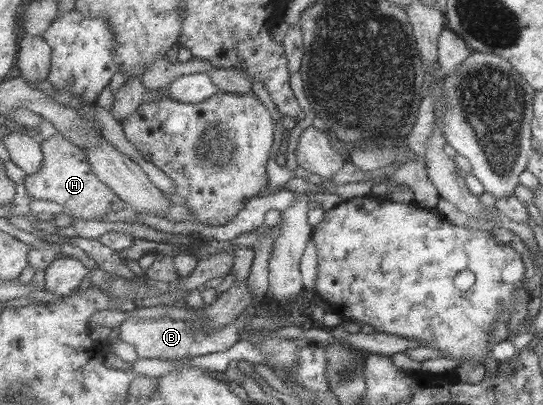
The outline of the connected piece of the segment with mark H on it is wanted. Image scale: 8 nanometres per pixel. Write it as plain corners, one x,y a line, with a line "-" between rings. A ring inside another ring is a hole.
59,132
50,140
40,139
44,162
34,176
26,175
23,179
25,192
30,199
42,199
57,202
70,210
75,220
102,220
108,212
120,212
128,204
114,190
101,181
88,162
83,148
76,146

